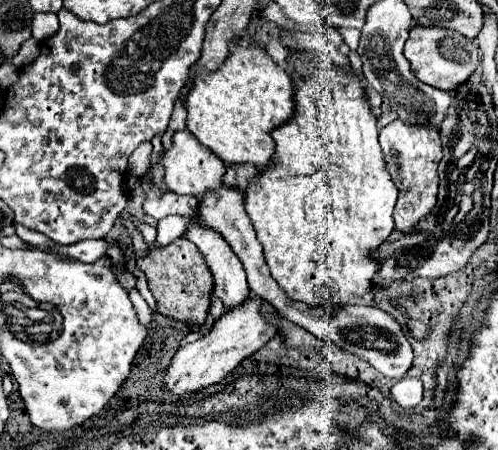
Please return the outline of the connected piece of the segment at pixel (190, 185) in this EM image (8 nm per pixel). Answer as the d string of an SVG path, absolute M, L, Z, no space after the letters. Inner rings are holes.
M177 131L173 135L173 145L167 149L165 157L165 183L167 189L179 195L191 195L191 197L203 197L209 193L209 189L219 189L223 185L223 173L227 171L225 163L215 157L205 145L201 145L189 131Z

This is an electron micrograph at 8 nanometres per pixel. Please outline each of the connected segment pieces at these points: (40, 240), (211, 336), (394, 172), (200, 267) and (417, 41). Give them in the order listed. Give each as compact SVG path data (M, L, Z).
M13 221L12 226L15 229L16 235L18 235L25 242L28 242L32 245L40 245L49 248L52 248L56 245L56 243L47 236L37 231L27 229L26 227L23 227L23 225L17 223L16 221Z
M247 299L241 307L227 311L201 339L179 347L173 355L169 367L165 369L163 387L173 393L177 399L183 399L189 393L203 391L205 387L217 385L225 379L227 373L231 373L245 357L255 353L259 347L263 347L269 339L277 335L277 329L263 319L259 313L261 299Z
M395 119L379 133L379 143L389 165L389 173L399 189L399 199L395 205L395 229L401 233L413 233L419 227L419 221L431 215L437 201L439 175L437 167L443 157L439 131L431 125L409 127L401 119Z
M181 237L171 245L167 245L165 249L151 249L145 259L137 261L137 267L147 275L149 289L159 305L159 313L193 327L205 325L215 285L211 271L205 263L205 257L199 255L199 251L195 249L195 245L191 245L189 239Z
M413 25L409 39L405 43L405 57L409 59L411 71L419 81L443 91L455 91L459 85L467 83L469 77L475 73L475 69L481 65L477 55L477 45L467 37L443 27Z

